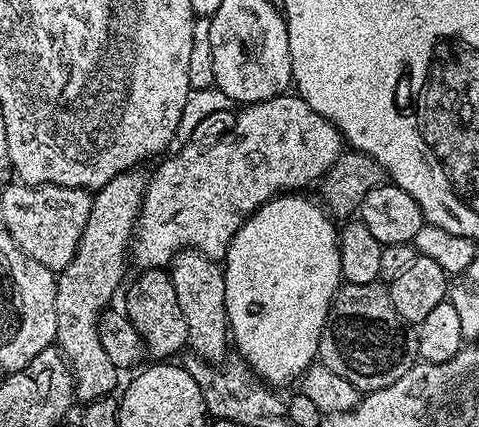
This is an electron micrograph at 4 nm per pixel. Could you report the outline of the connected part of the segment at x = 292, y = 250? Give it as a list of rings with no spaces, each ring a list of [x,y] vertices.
[[[282,193],[276,199],[267,201],[266,203],[250,217],[239,229],[239,233],[235,233],[235,237],[231,241],[229,251],[225,254],[223,260],[223,270],[225,273],[225,304],[227,305],[227,313],[229,314],[229,330],[231,332],[232,342],[235,344],[235,351],[238,351],[240,358],[248,363],[249,368],[266,383],[274,388],[281,389],[284,383],[296,384],[301,376],[305,374],[308,367],[312,367],[317,359],[317,346],[319,345],[319,337],[321,330],[325,324],[325,318],[329,312],[329,306],[333,304],[333,297],[337,294],[337,288],[342,286],[341,266],[339,265],[339,238],[338,228],[335,226],[334,220],[327,214],[324,206],[320,202],[312,203],[309,199],[304,199],[301,193]]]

